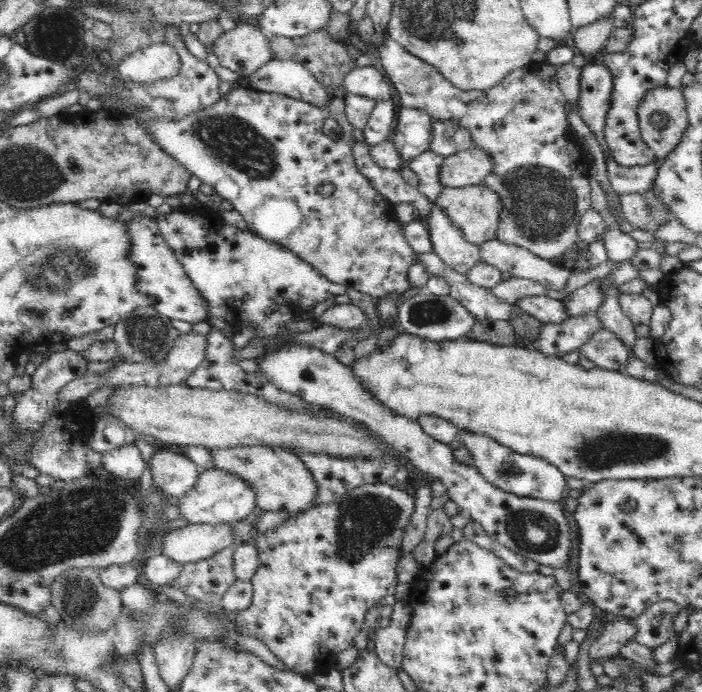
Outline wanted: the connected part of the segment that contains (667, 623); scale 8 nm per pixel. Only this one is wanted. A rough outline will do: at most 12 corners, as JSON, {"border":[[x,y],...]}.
{"border":[[670,600],[632,620],[634,641],[653,650],[674,635],[681,610]]}

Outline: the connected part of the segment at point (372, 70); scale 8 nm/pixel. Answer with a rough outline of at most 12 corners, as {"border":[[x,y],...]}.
{"border":[[357,66],[344,80],[347,93],[391,98],[383,70]]}

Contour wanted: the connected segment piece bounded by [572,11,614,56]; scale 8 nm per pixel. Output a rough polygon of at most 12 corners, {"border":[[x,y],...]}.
{"border":[[614,11],[572,32],[577,54],[598,54],[613,28]]}

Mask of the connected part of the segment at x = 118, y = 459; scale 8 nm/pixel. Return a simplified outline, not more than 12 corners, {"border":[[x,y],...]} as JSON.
{"border":[[136,444],[102,453],[103,475],[138,480],[146,461]]}

